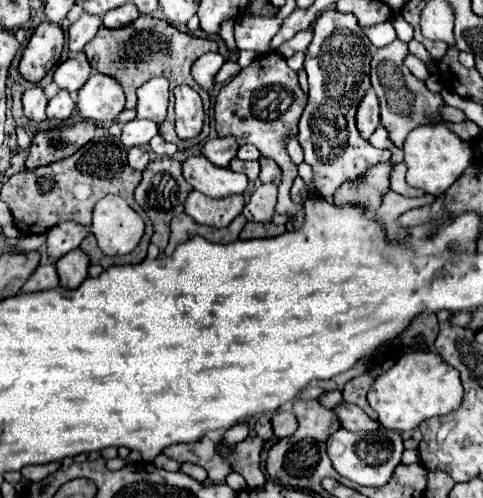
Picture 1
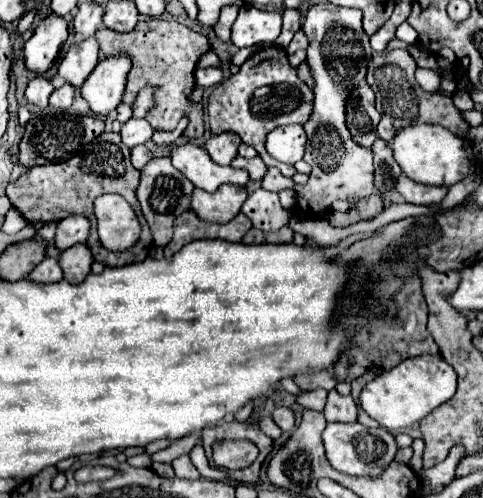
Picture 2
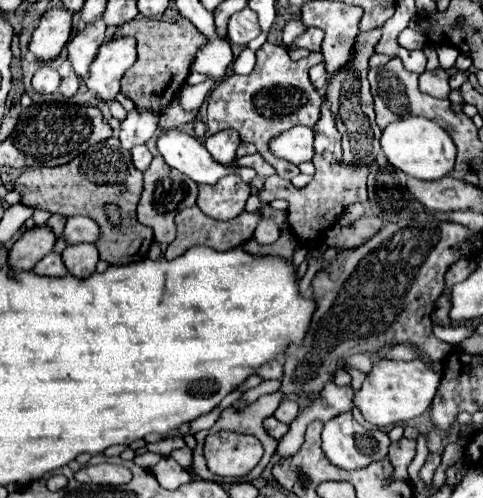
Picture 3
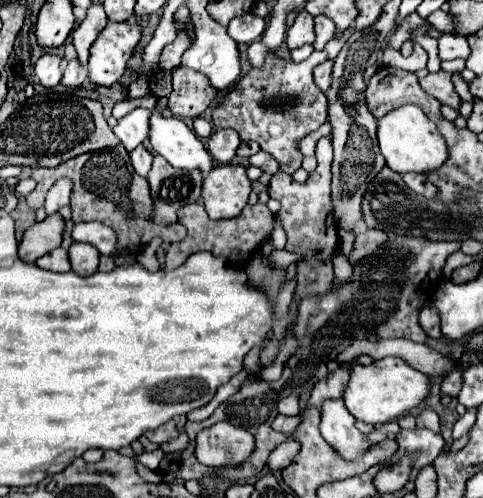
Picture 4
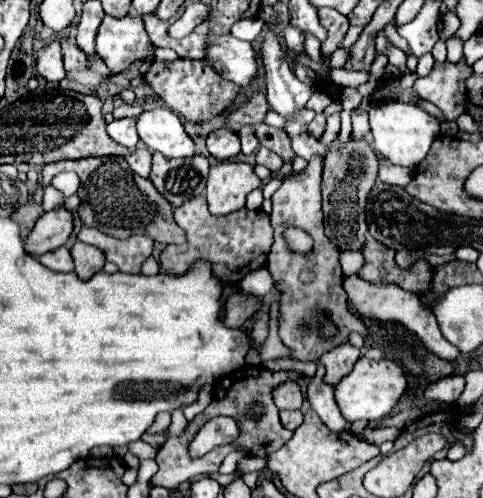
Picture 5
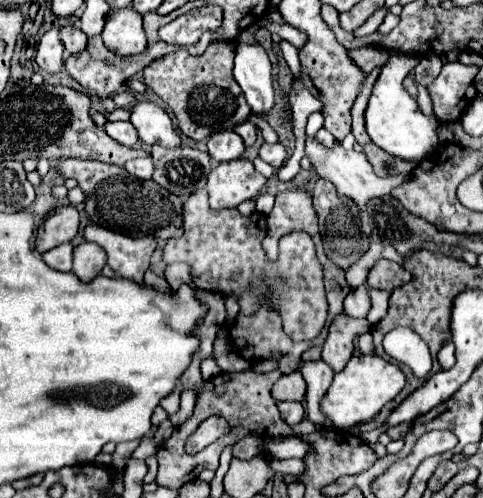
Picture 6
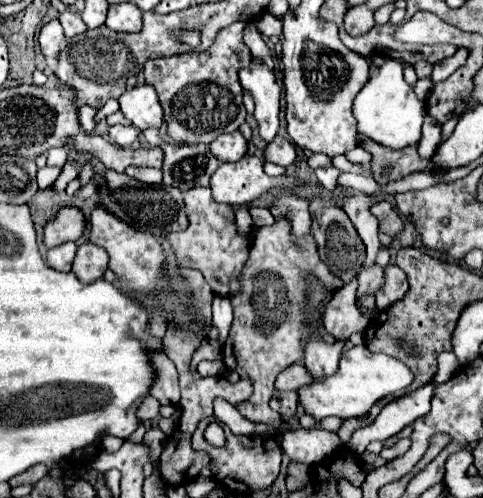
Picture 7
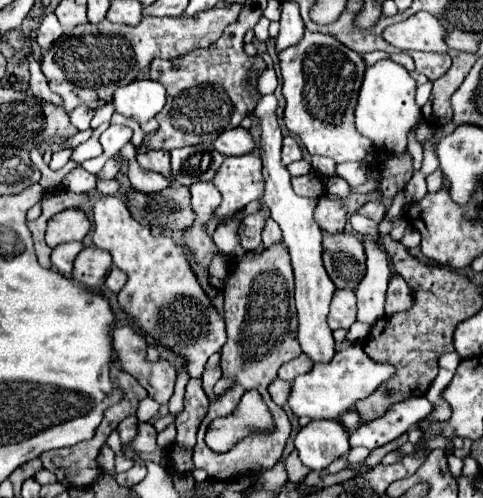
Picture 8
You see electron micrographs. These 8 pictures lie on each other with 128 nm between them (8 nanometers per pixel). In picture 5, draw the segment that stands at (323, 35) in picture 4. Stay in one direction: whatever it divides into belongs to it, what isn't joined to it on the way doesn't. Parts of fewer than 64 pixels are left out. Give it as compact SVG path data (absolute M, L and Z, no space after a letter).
M320 8L318 16L320 16L322 26L328 30L328 38L322 44L320 52L332 54L336 48L340 48L340 40L344 40L346 32L348 32L348 18L332 8Z

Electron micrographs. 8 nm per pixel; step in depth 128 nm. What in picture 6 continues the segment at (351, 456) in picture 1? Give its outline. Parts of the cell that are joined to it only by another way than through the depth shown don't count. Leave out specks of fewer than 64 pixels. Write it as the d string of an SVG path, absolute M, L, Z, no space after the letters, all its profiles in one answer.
M324 360L304 362L300 372L308 384L308 390L306 390L308 420L314 424L322 424L326 420L326 416L320 412L318 404L320 404L320 398L324 396L324 392L328 390L328 386L332 384L334 372L332 372L332 368L328 368L328 364L324 364Z

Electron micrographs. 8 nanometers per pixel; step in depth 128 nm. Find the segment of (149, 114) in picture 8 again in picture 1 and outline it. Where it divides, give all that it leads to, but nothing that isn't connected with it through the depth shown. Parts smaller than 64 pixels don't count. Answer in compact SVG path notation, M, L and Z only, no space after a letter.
M190 156L182 162L182 172L186 182L210 196L210 198L224 198L230 194L242 194L248 186L248 178L244 174L232 172L230 168L214 166L206 156Z

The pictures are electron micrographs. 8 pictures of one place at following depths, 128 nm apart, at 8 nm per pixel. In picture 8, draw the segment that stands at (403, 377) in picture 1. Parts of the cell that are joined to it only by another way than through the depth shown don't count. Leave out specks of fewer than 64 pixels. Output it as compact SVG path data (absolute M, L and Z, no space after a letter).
M352 344L334 354L328 364L314 364L314 368L298 376L292 382L292 390L288 396L288 406L296 416L316 418L338 418L342 412L350 410L356 400L370 396L382 382L386 382L394 374L390 364L378 364L366 356L362 346Z

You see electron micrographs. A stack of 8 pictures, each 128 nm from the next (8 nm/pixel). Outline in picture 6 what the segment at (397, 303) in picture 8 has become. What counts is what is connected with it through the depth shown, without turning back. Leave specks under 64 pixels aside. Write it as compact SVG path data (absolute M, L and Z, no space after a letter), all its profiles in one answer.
M380 260L372 266L368 274L368 286L370 288L384 288L388 292L404 286L410 282L410 272L406 272L400 264L390 262L390 260Z

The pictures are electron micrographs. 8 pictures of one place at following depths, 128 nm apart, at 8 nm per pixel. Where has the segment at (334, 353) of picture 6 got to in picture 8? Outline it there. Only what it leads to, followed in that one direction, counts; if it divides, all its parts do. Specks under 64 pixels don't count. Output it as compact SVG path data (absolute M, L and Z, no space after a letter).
M334 292L332 304L330 304L330 316L328 324L332 330L338 328L350 328L356 322L356 296L354 292Z

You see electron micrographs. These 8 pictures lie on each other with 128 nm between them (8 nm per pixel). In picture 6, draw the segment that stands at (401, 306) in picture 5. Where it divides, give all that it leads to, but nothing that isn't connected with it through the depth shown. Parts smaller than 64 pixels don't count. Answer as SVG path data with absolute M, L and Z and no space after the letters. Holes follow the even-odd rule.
M370 290L370 298L372 298L372 308L368 312L368 322L370 324L376 324L388 310L388 298L390 298L390 292L384 292L384 290ZM446 344L440 352L438 352L438 362L444 370L450 370L454 366L454 344Z

